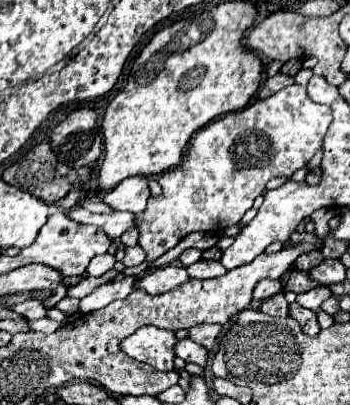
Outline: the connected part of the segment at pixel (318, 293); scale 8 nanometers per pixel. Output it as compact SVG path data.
M317 286L317 288L309 290L309 292L299 294L297 302L299 302L301 306L305 306L305 308L311 308L313 312L319 312L319 310L321 310L321 304L323 304L329 296L331 296L331 290L329 290L327 286Z

